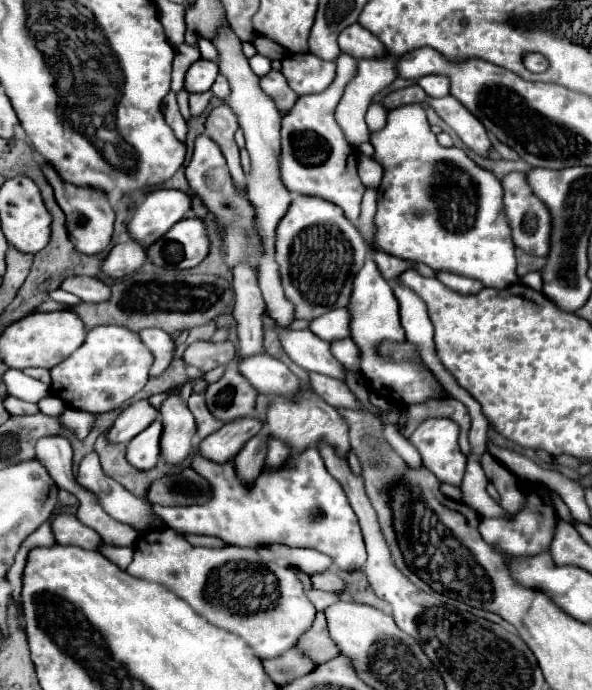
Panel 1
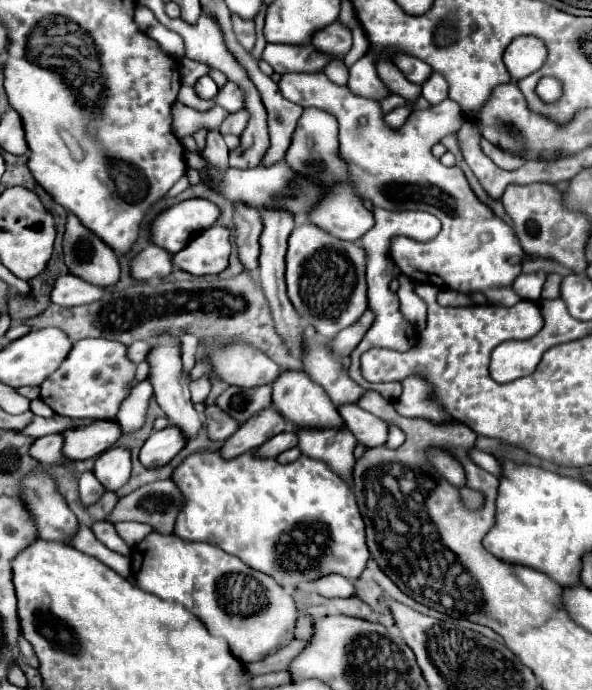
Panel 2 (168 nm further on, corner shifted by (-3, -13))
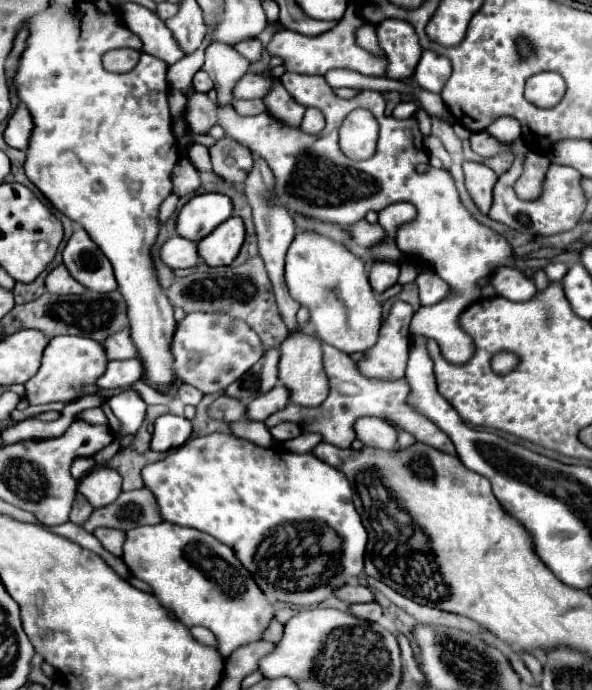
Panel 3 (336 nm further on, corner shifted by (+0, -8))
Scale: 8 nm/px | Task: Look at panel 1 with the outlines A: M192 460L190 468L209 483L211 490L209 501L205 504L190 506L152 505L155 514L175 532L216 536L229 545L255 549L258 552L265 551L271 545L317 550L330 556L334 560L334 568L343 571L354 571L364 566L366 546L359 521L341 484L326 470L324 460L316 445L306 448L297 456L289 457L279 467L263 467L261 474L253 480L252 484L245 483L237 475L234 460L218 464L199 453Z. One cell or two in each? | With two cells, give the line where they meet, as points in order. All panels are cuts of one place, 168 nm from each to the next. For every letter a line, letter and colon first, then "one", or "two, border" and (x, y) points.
A: one

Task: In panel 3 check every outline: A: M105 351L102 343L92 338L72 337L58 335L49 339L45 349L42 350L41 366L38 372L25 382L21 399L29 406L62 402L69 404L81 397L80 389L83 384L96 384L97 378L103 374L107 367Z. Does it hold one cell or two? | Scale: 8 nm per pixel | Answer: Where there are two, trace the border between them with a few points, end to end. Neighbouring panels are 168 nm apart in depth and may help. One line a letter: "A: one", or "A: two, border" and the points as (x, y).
A: one

